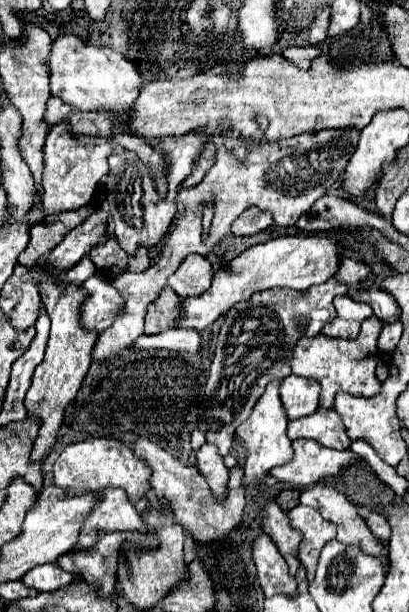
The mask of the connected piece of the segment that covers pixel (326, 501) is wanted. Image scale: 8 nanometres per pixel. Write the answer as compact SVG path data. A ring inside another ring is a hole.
M317 483L317 485L311 485L309 489L305 489L301 493L301 503L317 509L321 513L321 517L325 517L325 521L337 525L337 541L341 541L345 545L357 545L359 549L363 549L363 553L369 553L371 557L381 557L381 563L385 565L385 573L387 573L387 569L389 569L389 551L387 551L387 547L371 533L367 521L357 513L357 507L353 503L349 503L345 495L341 495L339 491L335 491L331 487L325 487L325 485Z

